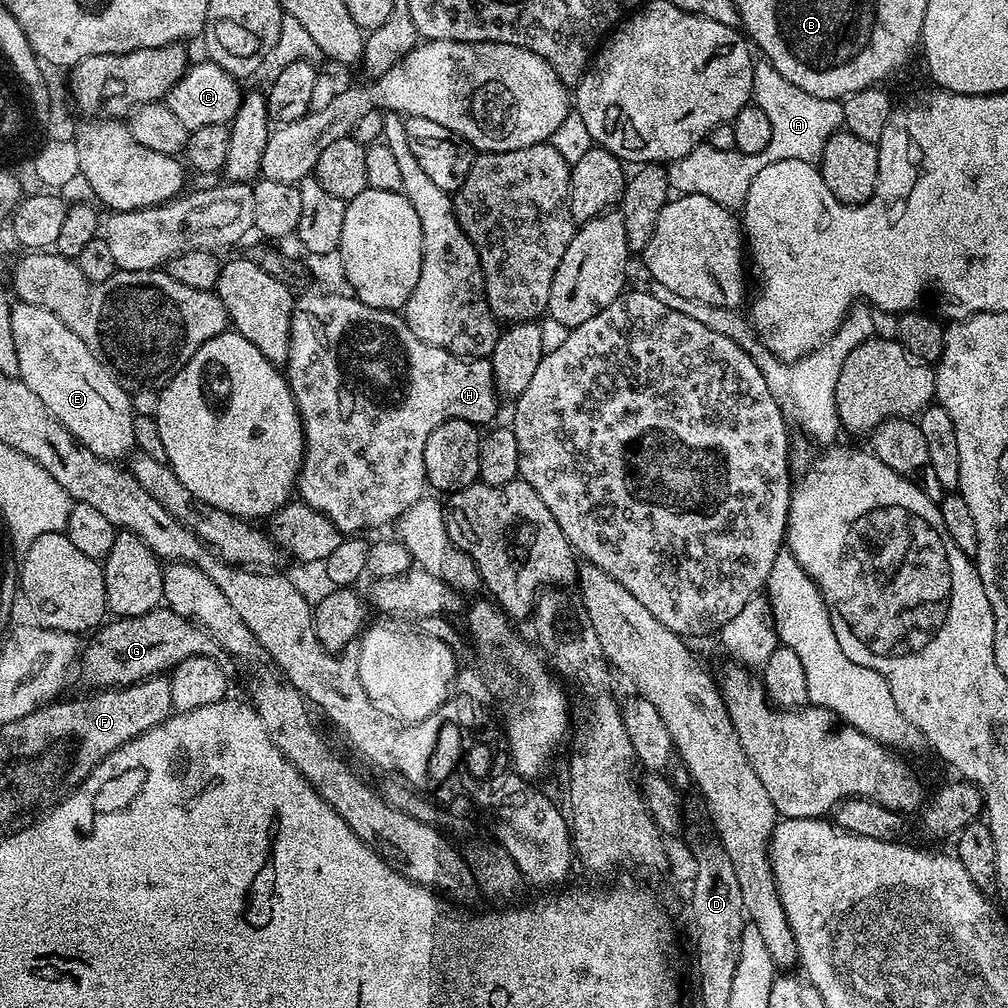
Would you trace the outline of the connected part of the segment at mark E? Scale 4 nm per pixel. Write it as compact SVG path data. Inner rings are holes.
M13 303L10 330L14 330L14 346L18 350L19 379L42 398L42 406L46 406L76 440L94 450L98 458L123 461L123 456L127 457L134 448L134 409L128 397L131 396L129 389L62 318L40 304Z

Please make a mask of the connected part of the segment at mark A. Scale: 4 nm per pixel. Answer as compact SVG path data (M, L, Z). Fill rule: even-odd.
M763 58L757 59L752 65L752 100L763 110L766 118L770 118L770 146L766 146L766 150L753 156L742 156L714 154L711 146L707 142L702 142L697 148L689 150L682 158L673 160L667 165L668 186L673 193L685 196L702 194L714 202L735 209L743 205L746 194L750 190L750 182L754 182L754 174L758 174L762 166L770 166L770 162L779 160L819 161L824 154L826 142L835 132L841 131L844 122L844 106L841 101L814 98L814 94L806 94L806 90L798 90L794 82L786 82L786 78L782 78L782 74L778 74L778 70L774 70L774 66Z

